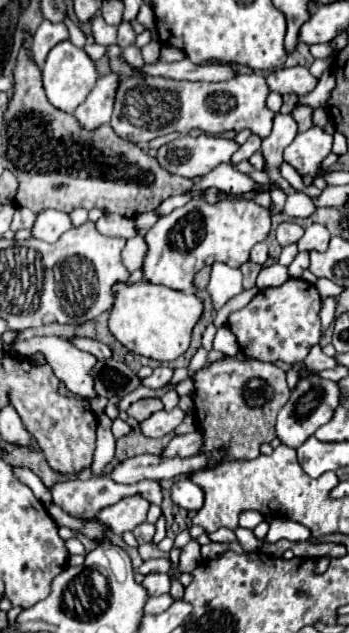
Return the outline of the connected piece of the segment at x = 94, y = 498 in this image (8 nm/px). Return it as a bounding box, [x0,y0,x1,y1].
[51,476,161,520]

